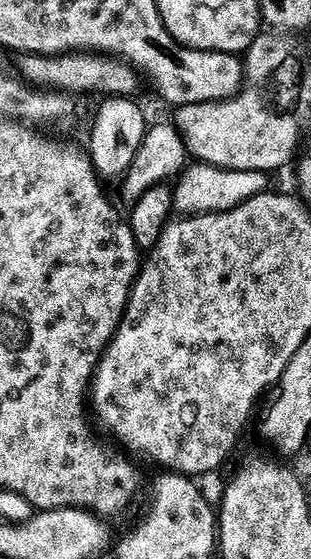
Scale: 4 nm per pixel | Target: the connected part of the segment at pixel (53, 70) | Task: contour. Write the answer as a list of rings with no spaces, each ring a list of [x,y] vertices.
[[[71,52],[68,55],[28,55],[22,58],[22,78],[41,89],[56,89],[65,93],[101,93],[103,97],[136,96],[141,77],[126,60],[101,56],[92,52]]]

